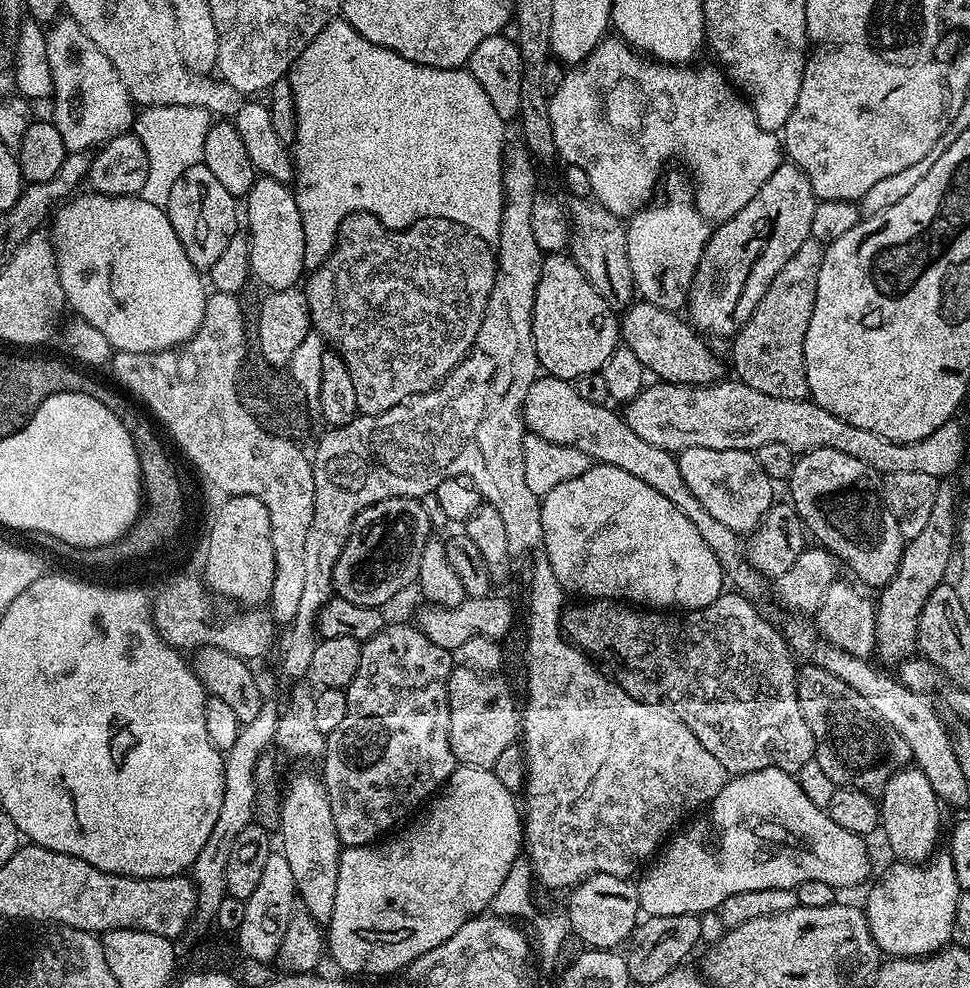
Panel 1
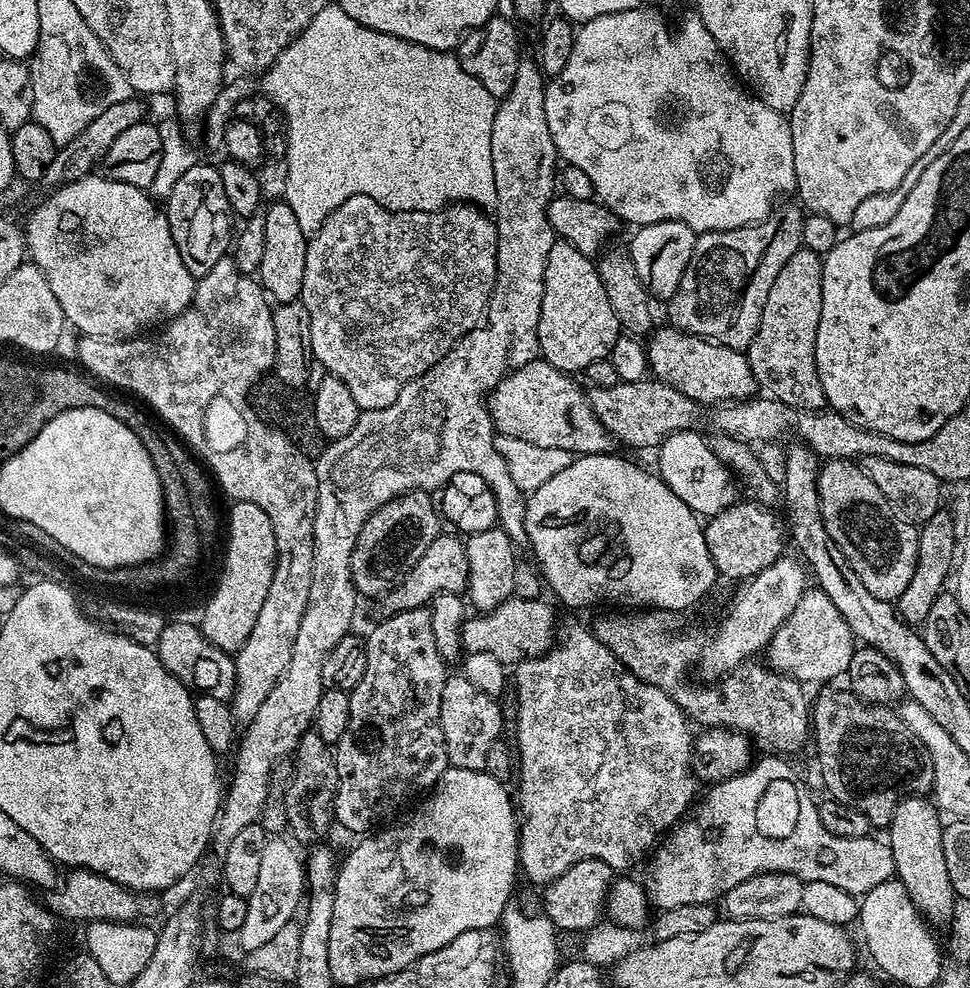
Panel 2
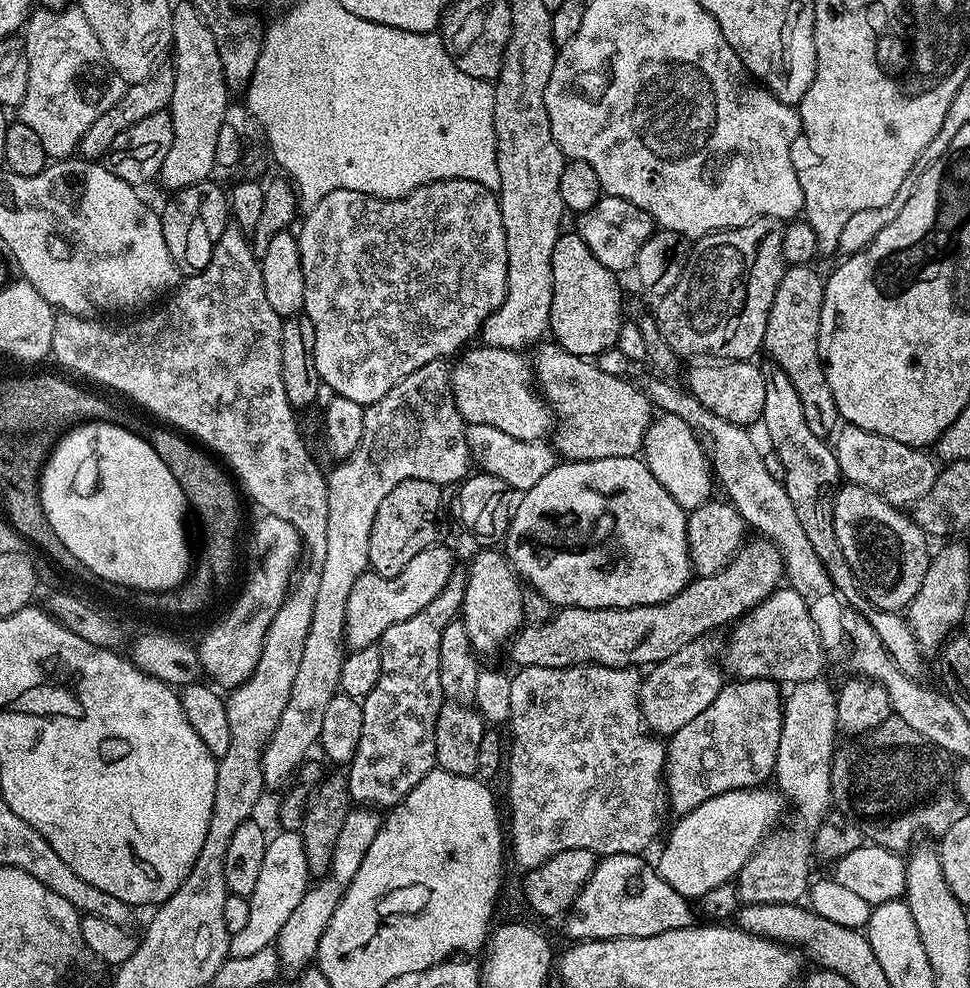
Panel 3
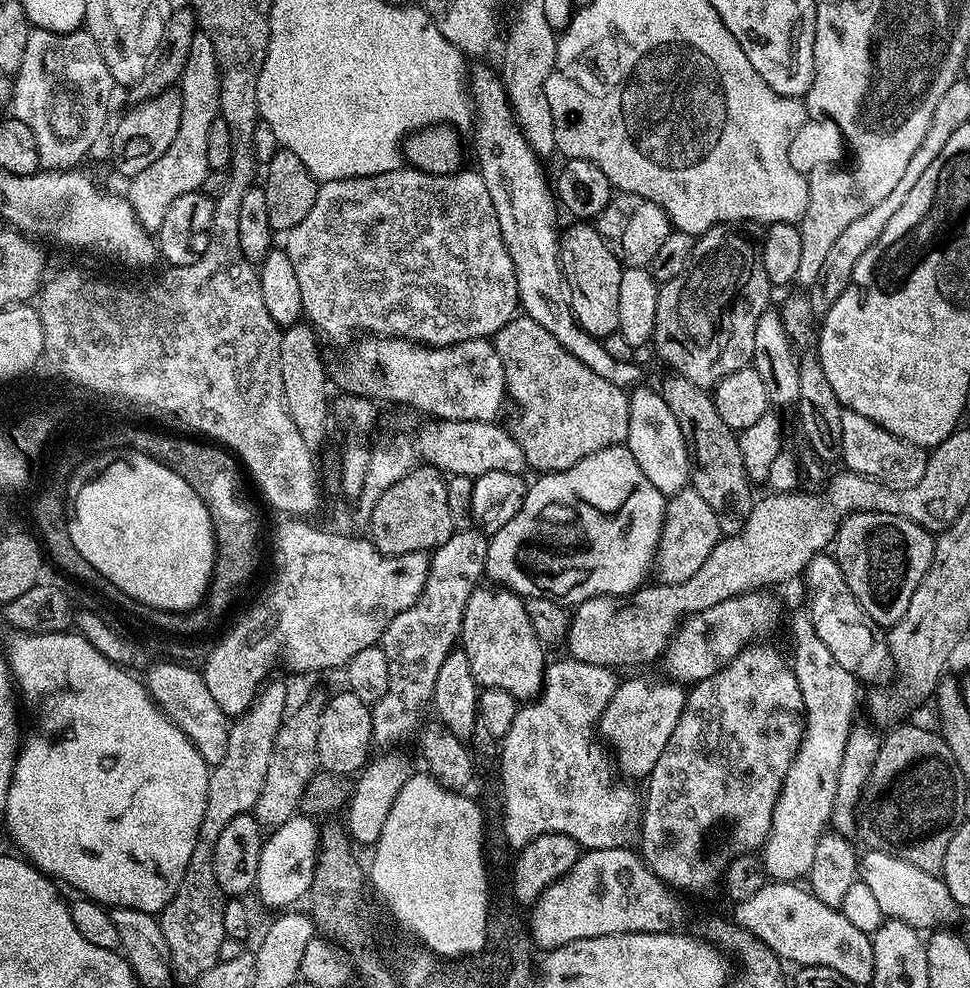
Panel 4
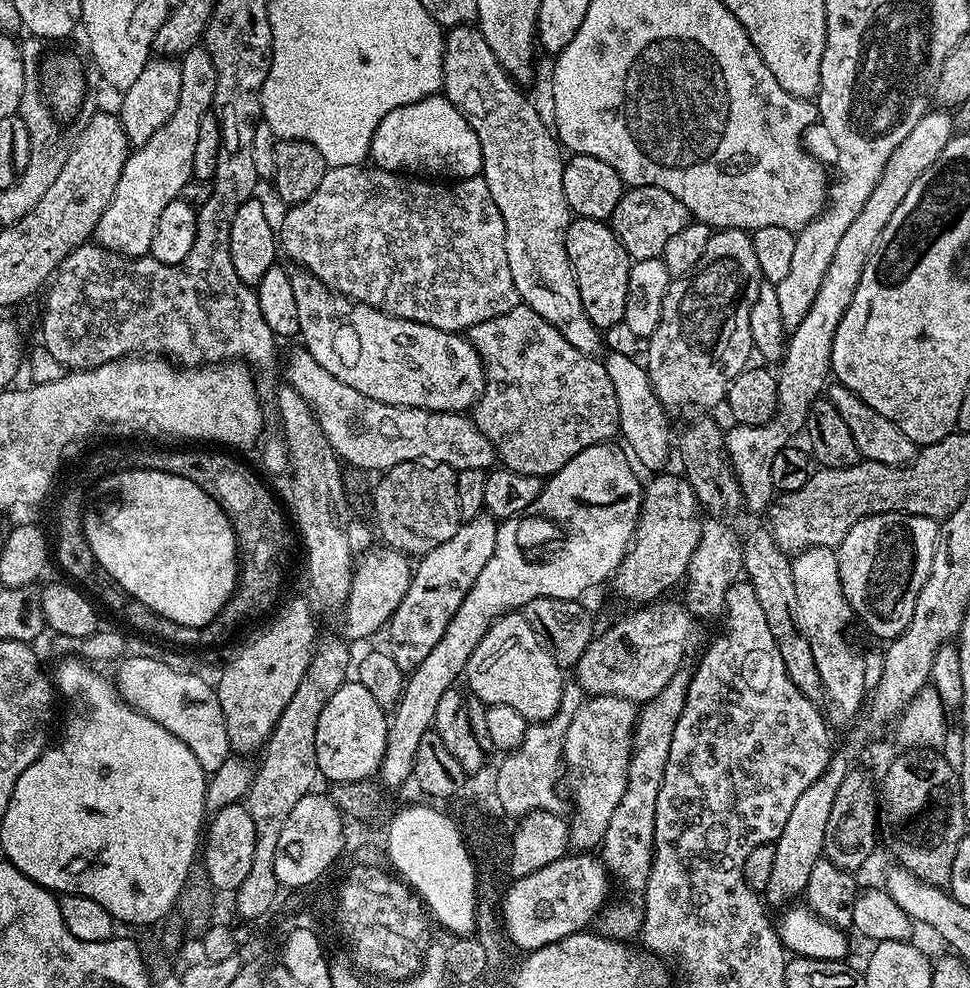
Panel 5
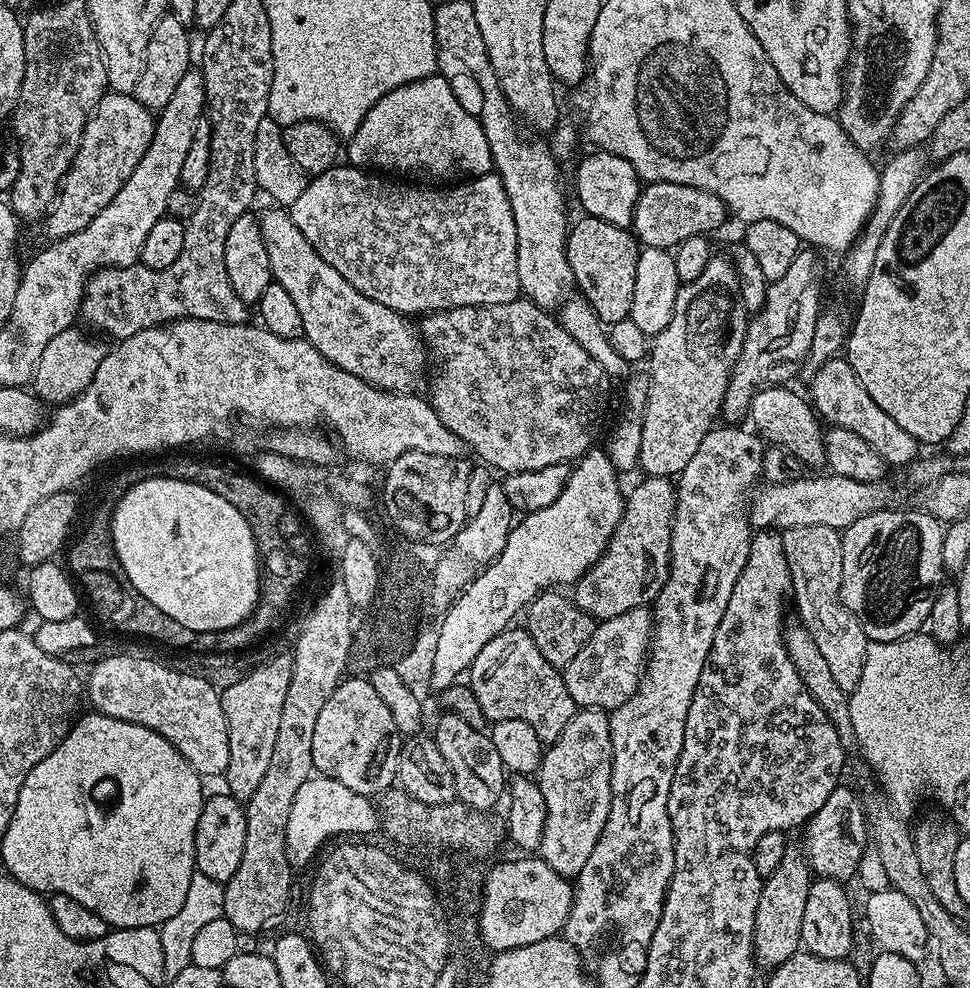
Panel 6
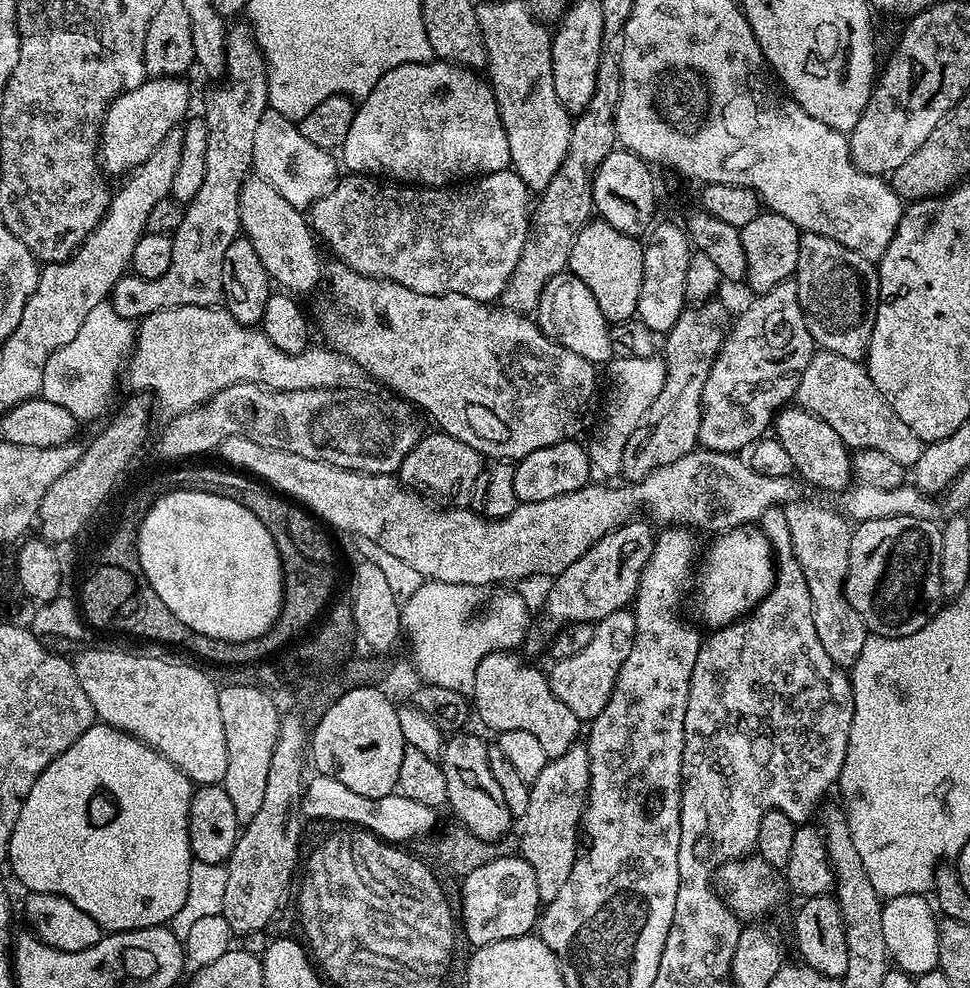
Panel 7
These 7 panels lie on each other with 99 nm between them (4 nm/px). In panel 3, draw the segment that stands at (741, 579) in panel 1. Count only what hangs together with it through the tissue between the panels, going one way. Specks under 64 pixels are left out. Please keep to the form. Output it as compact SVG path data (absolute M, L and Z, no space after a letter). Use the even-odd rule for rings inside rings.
M469 347L465 356L451 365L452 401L456 409L469 425L495 426L510 434L510 438L543 441L547 437L544 435L553 431L554 413L534 383L529 361L511 348L479 347Z

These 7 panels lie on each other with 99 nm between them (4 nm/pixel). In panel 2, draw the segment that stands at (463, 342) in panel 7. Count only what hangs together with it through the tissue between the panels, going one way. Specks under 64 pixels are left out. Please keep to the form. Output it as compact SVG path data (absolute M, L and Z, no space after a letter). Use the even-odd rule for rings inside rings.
M655 378L638 382L622 380L618 386L593 387L588 392L588 401L598 422L606 426L610 435L621 445L629 444L632 448L655 449L670 434L691 429L698 411L696 401Z

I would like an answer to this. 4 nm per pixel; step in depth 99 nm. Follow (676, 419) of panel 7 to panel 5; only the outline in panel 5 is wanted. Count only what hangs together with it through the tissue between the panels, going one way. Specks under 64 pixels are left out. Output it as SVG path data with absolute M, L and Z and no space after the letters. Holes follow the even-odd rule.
M722 228L713 231L710 242L706 242L706 251L702 253L702 258L698 258L698 266L693 272L687 272L684 276L675 277L669 283L666 290L666 298L662 302L662 314L658 318L658 326L654 330L654 334L647 337L646 340L646 356L648 352L648 360L646 359L646 367L648 369L648 377L652 383L656 396L665 409L684 408L687 404L693 404L696 408L704 408L700 410L712 410L715 404L723 405L728 395L728 388L734 382L734 378L738 378L738 374L749 367L750 361L753 359L754 349L752 347L752 339L750 338L750 306L754 306L754 298L758 298L762 277L758 270L758 258L754 254L754 242L751 235L742 228Z

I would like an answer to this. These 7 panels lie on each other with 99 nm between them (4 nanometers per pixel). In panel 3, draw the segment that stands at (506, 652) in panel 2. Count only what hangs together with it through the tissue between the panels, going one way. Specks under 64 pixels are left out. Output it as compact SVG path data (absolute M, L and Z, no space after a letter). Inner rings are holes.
M756 538L758 540L749 539L743 548L736 551L736 556L725 568L718 574L710 574L709 576L696 576L689 580L686 587L678 594L674 594L674 598L670 598L661 604L651 604L650 606L634 606L633 608L560 608L553 611L548 620L540 623L525 623L523 627L517 631L516 635L510 641L512 647L512 660L516 666L542 666L543 668L573 668L575 664L601 664L607 668L630 668L633 666L651 666L660 664L666 658L670 658L670 654L678 654L678 650L682 650L682 646L686 646L690 642L707 637L708 632L712 632L715 628L720 628L723 624L731 625L733 622L741 619L745 614L751 613L752 609L760 604L770 592L775 592L781 587L784 575L784 559L775 544L767 538Z

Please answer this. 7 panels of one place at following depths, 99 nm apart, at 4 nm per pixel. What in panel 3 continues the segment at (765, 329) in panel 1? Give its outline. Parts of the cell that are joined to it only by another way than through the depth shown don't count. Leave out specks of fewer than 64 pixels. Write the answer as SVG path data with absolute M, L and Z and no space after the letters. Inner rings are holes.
M794 264L785 267L782 278L778 282L778 290L774 290L774 302L770 306L770 314L766 318L766 334L764 335L765 353L769 352L771 363L778 364L780 369L794 382L794 390L798 390L798 398L802 398L802 410L806 413L806 423L814 434L825 438L831 437L841 423L840 411L836 409L834 394L830 394L830 382L826 382L826 370L820 360L820 323L822 322L822 302L824 301L825 277L815 272L815 267L806 264Z

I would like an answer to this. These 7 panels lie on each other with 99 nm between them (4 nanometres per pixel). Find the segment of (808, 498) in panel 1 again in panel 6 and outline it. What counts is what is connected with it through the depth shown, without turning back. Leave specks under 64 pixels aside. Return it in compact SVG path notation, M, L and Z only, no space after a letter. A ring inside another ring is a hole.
M919 510L892 511L858 518L840 537L840 600L858 618L869 641L887 644L915 636L927 625L933 595L946 576L942 558L945 525Z

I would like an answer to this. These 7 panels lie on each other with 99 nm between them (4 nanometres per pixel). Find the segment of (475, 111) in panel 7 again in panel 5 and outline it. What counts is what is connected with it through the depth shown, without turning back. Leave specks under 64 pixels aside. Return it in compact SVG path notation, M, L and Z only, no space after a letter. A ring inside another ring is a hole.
M443 94L427 96L410 106L398 106L398 110L390 110L390 114L378 122L378 130L374 130L374 138L370 142L370 160L375 167L385 168L388 172L415 174L420 178L443 178L448 182L469 180L484 171L478 134L474 134L468 119Z

